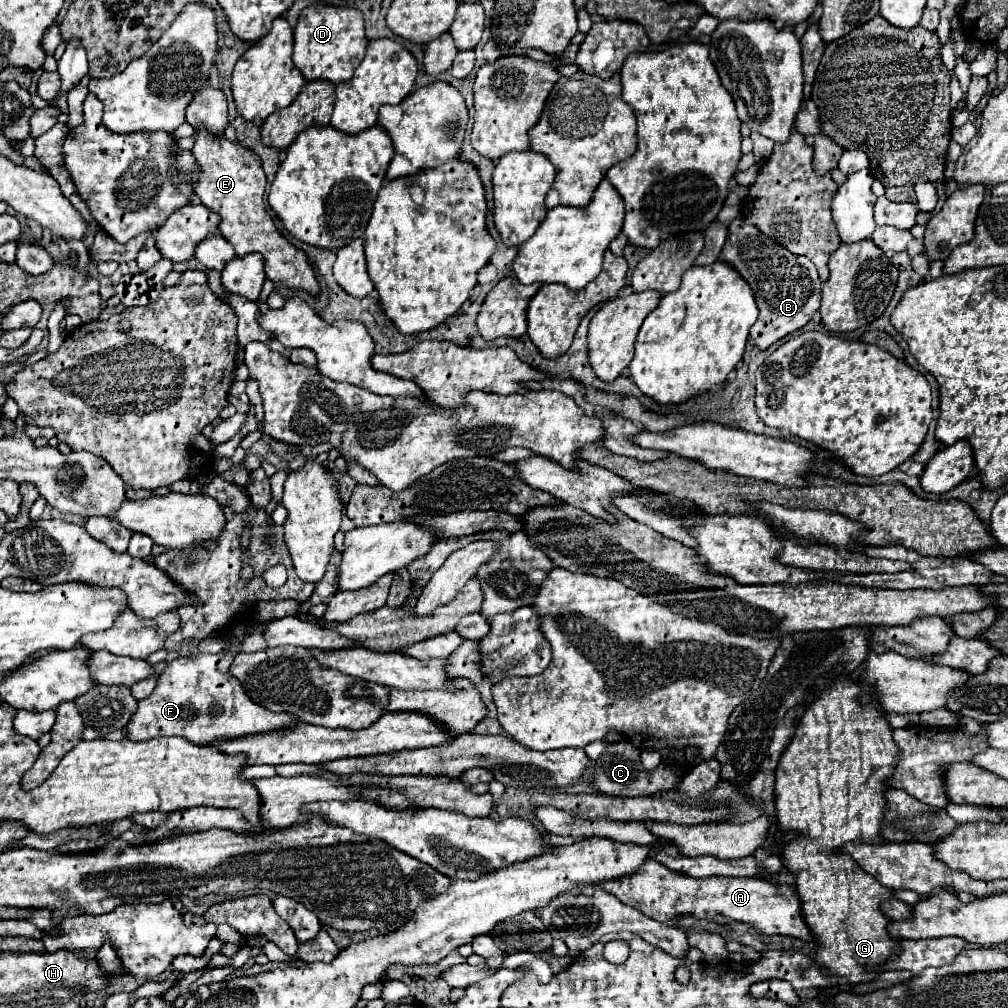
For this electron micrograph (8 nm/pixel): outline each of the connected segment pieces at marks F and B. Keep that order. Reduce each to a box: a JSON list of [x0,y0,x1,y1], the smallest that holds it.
[[127,643,299,745],[719,217,821,349]]

